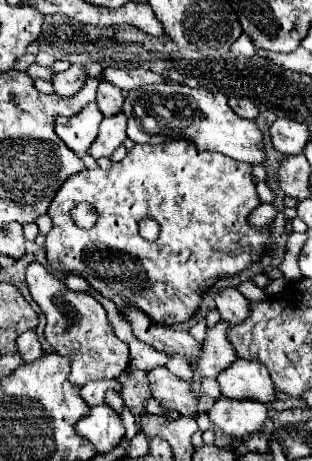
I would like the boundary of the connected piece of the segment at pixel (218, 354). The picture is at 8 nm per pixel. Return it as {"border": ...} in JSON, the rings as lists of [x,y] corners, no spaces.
{"border":[[[224,321],[208,329],[206,343],[204,343],[204,355],[200,355],[200,359],[196,361],[190,361],[202,377],[216,379],[218,373],[228,369],[238,359],[236,349],[226,337],[226,331],[228,331],[228,323]]]}

